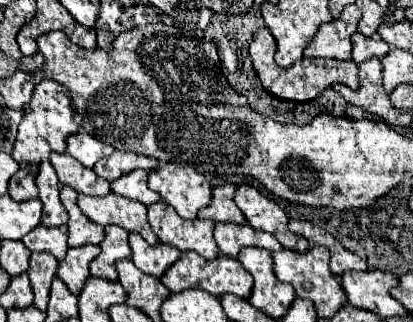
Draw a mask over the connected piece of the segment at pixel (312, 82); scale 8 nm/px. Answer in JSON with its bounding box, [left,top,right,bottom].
[250,27,358,101]

